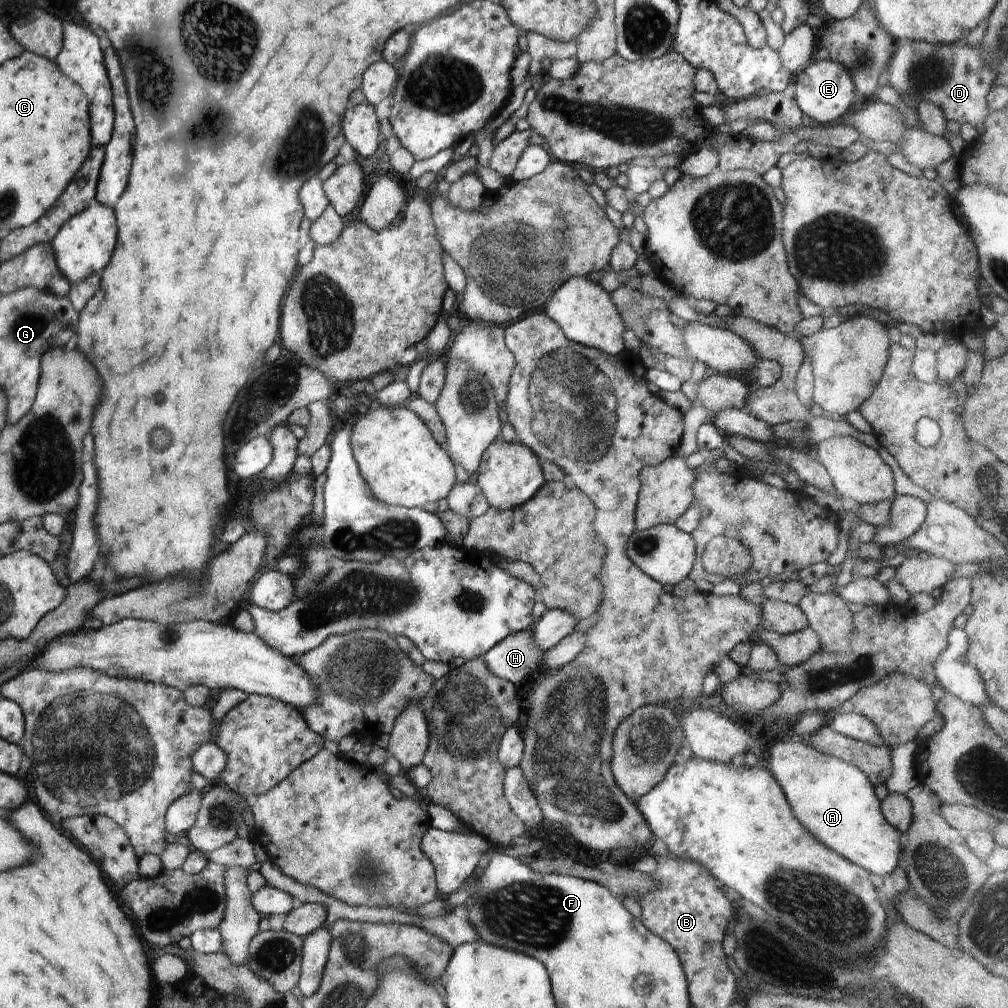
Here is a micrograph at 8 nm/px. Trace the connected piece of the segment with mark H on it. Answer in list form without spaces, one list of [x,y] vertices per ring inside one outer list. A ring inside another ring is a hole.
[[[524,629],[501,640],[482,658],[496,676],[516,684],[540,672],[544,653],[536,646],[532,629]]]

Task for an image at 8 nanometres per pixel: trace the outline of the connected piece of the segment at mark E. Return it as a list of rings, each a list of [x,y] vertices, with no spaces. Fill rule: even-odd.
[[[830,59],[812,62],[792,81],[793,99],[804,116],[816,122],[832,125],[846,118],[845,112],[854,102],[855,86],[845,66]]]

